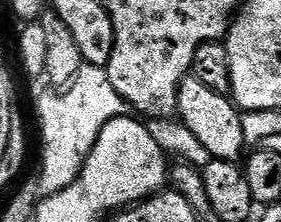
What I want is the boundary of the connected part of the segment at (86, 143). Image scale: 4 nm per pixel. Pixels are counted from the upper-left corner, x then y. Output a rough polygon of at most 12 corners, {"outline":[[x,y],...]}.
{"outline":[[86,65],[37,101],[42,194],[76,177],[103,127],[130,112]]}

